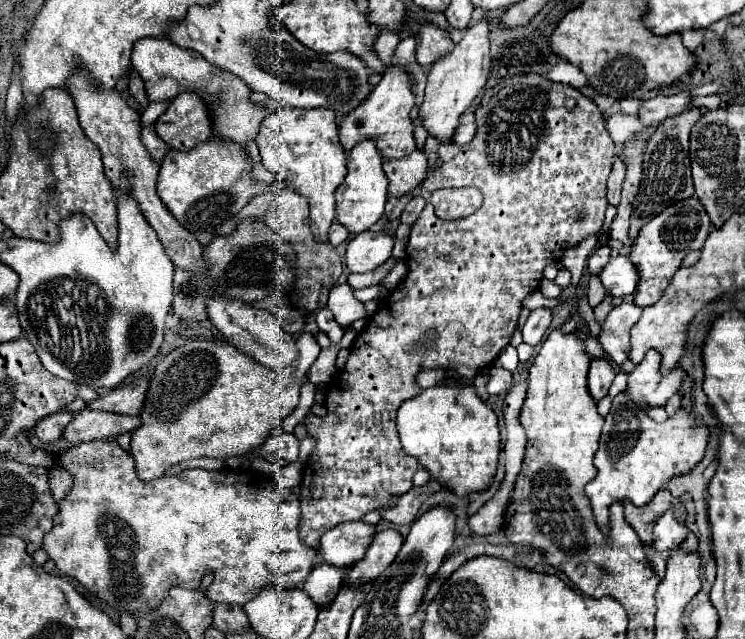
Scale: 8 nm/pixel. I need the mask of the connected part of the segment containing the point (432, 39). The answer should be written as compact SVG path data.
M422 24L416 34L416 60L420 66L432 64L436 58L454 48L450 34L436 24Z

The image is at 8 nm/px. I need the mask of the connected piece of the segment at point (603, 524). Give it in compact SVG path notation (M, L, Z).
M626 392L614 396L602 428L600 448L594 458L598 476L586 484L586 494L598 526L604 532L608 530L608 506L612 502L622 502L628 498L634 506L644 506L672 476L692 470L702 460L708 440L710 428L688 408L680 408L674 416L660 424L654 422L644 410L638 410L638 404L630 402Z

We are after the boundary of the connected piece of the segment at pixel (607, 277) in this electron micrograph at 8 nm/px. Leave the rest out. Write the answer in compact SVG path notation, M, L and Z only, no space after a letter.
M616 256L610 260L598 278L612 296L628 296L638 288L638 268L626 256Z

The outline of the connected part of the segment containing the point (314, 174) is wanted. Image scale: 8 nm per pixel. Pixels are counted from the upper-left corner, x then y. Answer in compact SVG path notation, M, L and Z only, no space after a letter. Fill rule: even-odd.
M276 106L256 134L256 144L260 148L260 162L264 168L274 172L278 180L300 192L310 202L310 230L320 244L328 242L328 228L336 218L334 210L334 190L342 184L346 176L344 148L338 140L336 116L330 108L286 108Z

